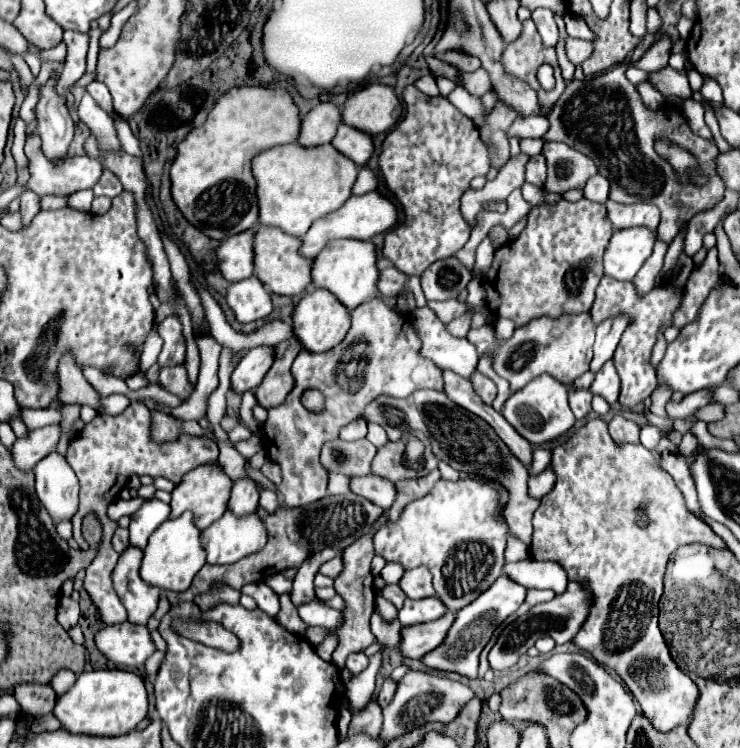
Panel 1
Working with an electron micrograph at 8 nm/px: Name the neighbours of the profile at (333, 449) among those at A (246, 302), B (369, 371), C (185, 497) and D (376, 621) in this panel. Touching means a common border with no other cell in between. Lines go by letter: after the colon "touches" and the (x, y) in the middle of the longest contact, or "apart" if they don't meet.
A: apart
B: touches (320, 453)
C: apart
D: apart

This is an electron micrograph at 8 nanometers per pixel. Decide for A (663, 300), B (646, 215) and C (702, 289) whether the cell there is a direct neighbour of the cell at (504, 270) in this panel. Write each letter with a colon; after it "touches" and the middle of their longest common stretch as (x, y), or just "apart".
A: touches (594, 292)
B: touches (608, 217)
C: apart

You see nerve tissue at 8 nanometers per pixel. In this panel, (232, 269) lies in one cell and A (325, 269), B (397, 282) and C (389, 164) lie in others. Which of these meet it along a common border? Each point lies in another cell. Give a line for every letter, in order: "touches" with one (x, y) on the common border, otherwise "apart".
A: apart
B: apart
C: apart

